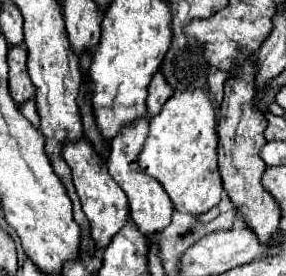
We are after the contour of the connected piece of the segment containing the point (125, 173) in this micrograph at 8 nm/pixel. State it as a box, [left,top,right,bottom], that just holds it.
[108,114,174,236]

